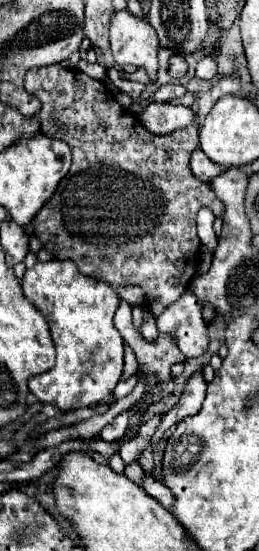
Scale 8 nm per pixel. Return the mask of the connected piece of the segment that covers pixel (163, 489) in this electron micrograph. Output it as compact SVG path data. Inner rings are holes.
M145 476L145 482L143 482L143 488L149 496L153 496L157 502L161 502L167 510L173 510L173 492L159 480L155 480L153 476Z

